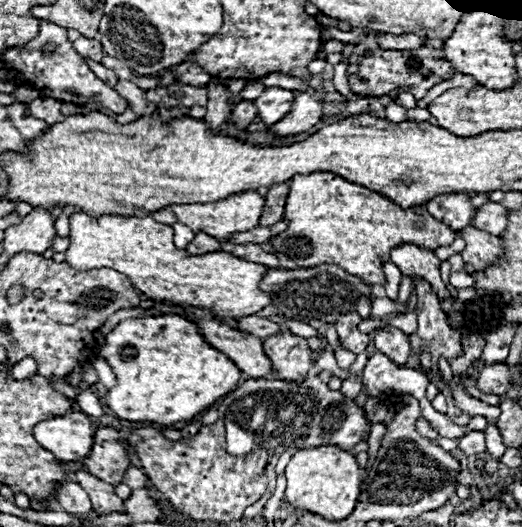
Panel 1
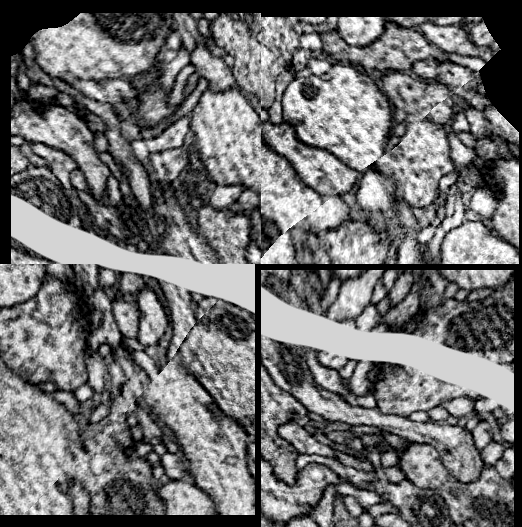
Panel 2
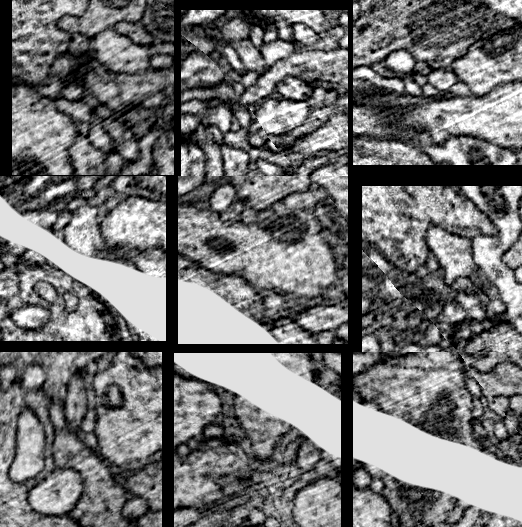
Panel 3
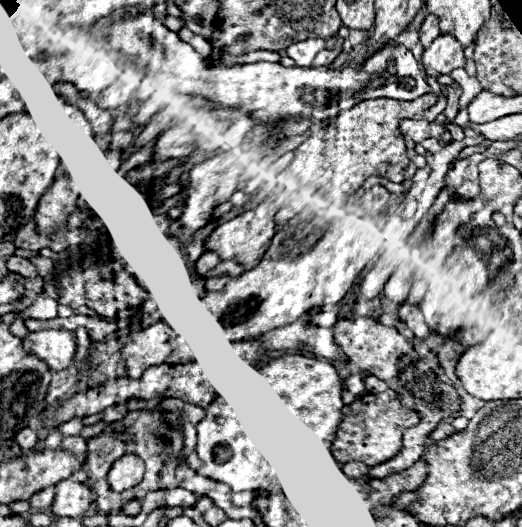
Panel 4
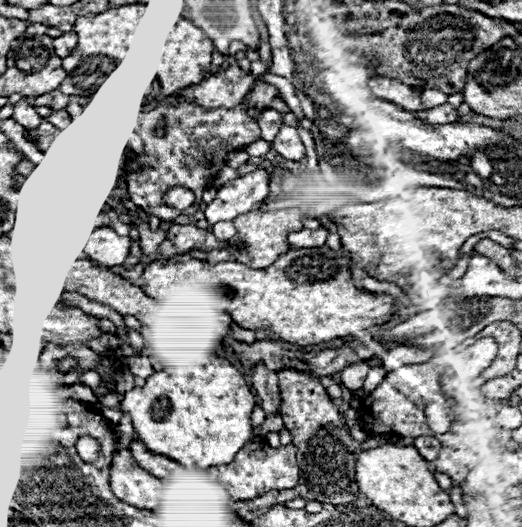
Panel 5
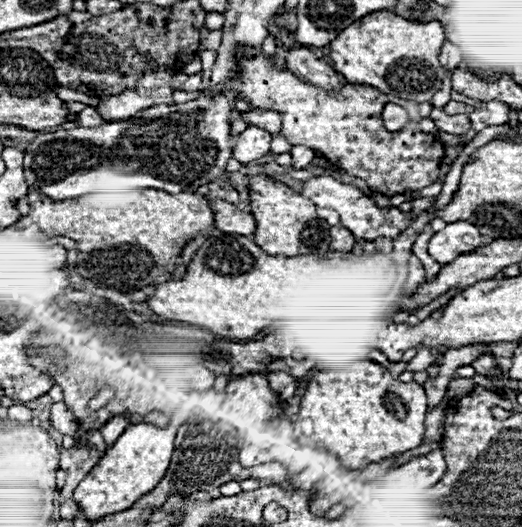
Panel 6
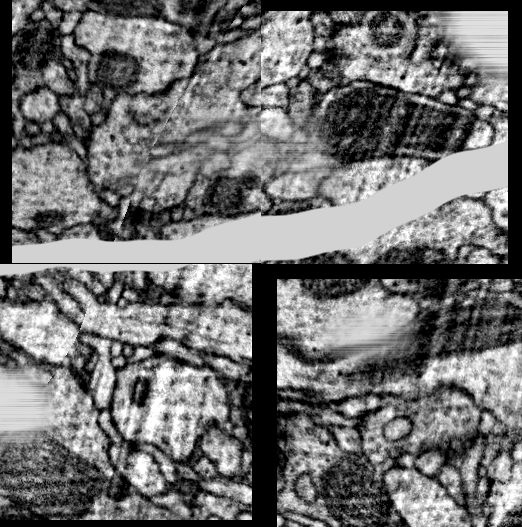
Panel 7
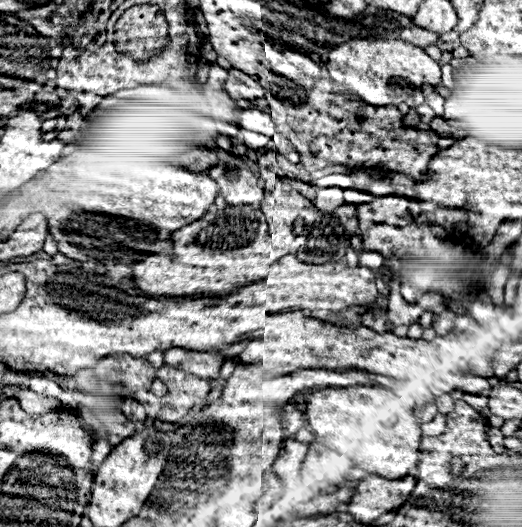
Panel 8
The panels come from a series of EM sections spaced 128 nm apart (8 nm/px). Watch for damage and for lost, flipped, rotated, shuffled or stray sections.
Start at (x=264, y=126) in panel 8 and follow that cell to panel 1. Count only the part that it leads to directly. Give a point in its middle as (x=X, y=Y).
(x=274, y=104)

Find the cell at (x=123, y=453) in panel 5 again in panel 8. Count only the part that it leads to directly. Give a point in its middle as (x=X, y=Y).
(x=373, y=497)

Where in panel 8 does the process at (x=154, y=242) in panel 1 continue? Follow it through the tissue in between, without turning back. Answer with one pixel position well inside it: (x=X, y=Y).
(x=223, y=251)

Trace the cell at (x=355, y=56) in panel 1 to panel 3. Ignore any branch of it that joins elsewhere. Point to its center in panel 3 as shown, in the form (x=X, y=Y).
(x=439, y=29)

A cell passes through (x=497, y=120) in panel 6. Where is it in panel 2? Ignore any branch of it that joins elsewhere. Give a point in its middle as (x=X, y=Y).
(x=62, y=164)

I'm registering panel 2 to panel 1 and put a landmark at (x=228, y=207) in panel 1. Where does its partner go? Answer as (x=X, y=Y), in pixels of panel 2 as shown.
(x=216, y=248)

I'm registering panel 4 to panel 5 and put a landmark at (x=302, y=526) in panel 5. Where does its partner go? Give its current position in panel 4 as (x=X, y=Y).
(x=458, y=449)

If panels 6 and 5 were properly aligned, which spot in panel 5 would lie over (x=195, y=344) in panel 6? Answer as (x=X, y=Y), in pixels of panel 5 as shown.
(x=357, y=353)

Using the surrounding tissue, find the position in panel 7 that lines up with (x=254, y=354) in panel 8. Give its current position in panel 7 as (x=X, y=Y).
(x=295, y=413)

